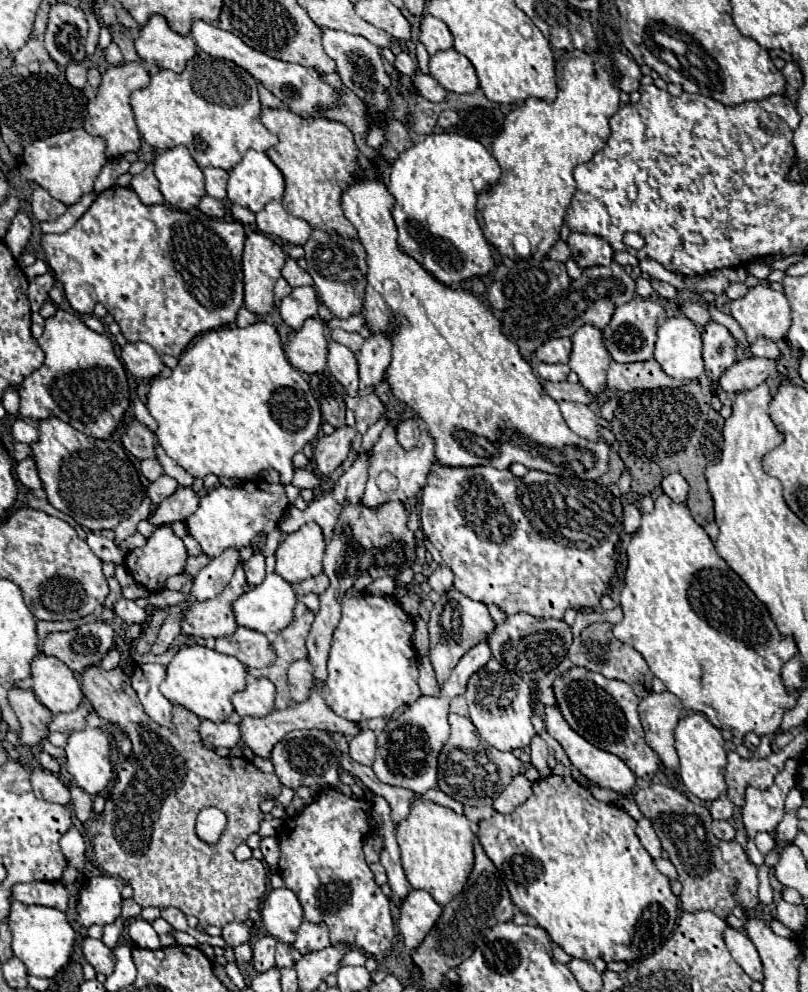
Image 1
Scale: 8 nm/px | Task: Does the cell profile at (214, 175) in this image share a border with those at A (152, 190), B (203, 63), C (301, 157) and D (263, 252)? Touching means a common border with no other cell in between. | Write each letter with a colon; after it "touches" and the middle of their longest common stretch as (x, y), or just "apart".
A: apart
B: touches (216, 167)
C: apart
D: apart

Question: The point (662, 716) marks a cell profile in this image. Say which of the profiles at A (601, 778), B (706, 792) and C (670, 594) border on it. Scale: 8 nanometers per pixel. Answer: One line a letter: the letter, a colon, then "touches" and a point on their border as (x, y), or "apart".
A: apart
B: touches (675, 748)
C: touches (677, 697)

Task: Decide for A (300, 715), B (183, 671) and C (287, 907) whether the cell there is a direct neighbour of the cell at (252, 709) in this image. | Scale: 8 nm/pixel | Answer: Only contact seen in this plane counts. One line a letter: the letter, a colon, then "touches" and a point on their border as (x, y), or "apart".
A: touches (259, 717)
B: touches (236, 693)
C: apart

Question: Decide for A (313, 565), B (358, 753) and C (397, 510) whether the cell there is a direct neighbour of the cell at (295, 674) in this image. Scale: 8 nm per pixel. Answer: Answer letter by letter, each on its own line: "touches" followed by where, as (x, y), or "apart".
A: apart
B: apart
C: touches (312, 670)

